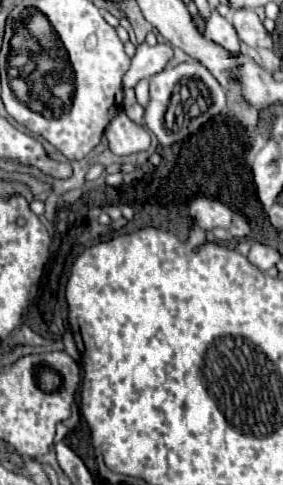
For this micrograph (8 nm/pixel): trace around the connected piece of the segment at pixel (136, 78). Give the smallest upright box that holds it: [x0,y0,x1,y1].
[123,43,173,89]

